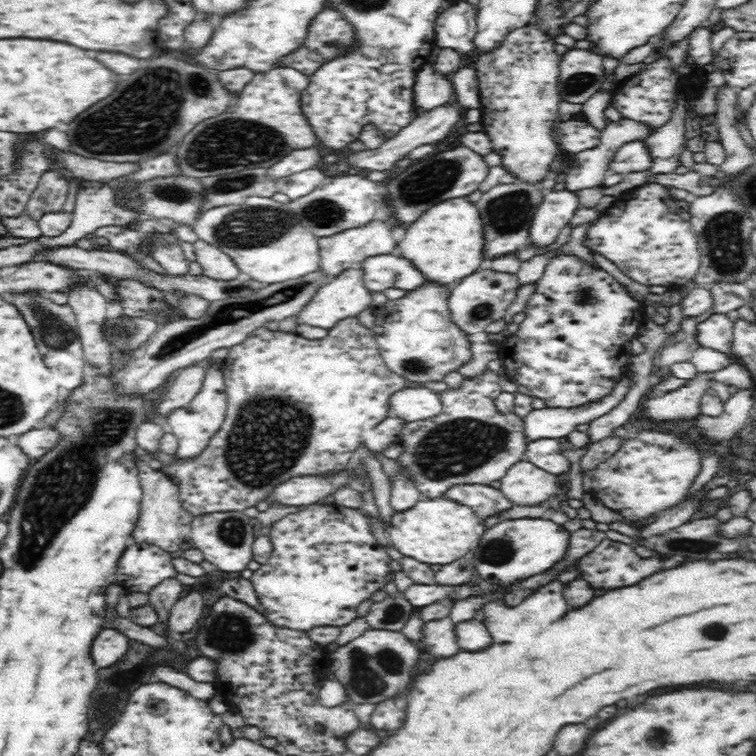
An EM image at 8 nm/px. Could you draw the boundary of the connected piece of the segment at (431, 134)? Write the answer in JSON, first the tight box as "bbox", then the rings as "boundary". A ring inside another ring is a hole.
{"bbox":[348,104,462,171],"boundary":[[[440,104],[432,110],[428,110],[418,116],[412,124],[403,127],[394,138],[390,140],[385,140],[385,142],[376,148],[376,150],[362,150],[362,152],[354,152],[352,156],[348,156],[348,164],[350,167],[354,168],[366,168],[366,170],[380,170],[386,171],[391,170],[395,163],[398,162],[401,158],[408,156],[408,154],[422,146],[424,144],[433,144],[445,139],[452,130],[452,126],[458,124],[460,118],[462,118],[462,112],[456,104]]]}

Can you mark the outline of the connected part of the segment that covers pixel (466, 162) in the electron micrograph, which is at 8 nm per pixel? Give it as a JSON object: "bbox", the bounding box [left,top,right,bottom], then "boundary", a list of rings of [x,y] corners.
{"bbox":[384,145,489,233],"boundary":[[[460,145],[438,154],[431,153],[423,159],[412,162],[408,167],[394,173],[385,183],[384,205],[390,212],[384,223],[398,233],[396,220],[400,224],[413,223],[425,210],[436,206],[440,201],[466,197],[479,188],[486,179],[489,167],[483,156],[468,147]]]}

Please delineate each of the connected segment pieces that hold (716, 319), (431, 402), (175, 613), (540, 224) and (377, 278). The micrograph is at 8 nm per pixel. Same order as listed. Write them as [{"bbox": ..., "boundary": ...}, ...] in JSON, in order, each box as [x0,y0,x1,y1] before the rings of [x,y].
[{"bbox":[691,314,733,355],"boundary":[[[713,314],[707,319],[700,319],[697,333],[691,339],[699,342],[699,346],[714,348],[731,355],[733,322],[726,315]]]},{"bbox":[388,387,442,422],"boundary":[[[425,387],[398,390],[388,400],[388,416],[414,422],[440,414],[442,403],[436,393]]]},{"bbox":[167,588,204,634],"boundary":[[[192,588],[190,594],[180,597],[174,604],[167,621],[169,631],[178,634],[188,633],[202,620],[203,610],[204,596]]]},{"bbox":[529,188,580,246],"boundary":[[[566,188],[560,192],[544,192],[529,226],[529,245],[551,246],[580,207],[578,196]]]},{"bbox":[360,254,424,294],"boundary":[[[394,254],[370,256],[360,262],[362,285],[370,294],[386,288],[400,288],[406,292],[421,287],[424,277],[412,267],[412,263]]]}]

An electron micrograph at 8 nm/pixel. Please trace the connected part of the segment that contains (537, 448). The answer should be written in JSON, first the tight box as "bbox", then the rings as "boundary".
{"bbox":[525,438,570,475],"boundary":[[[541,438],[529,442],[525,450],[528,460],[553,475],[570,470],[570,461],[561,453],[560,441],[555,438]]]}

